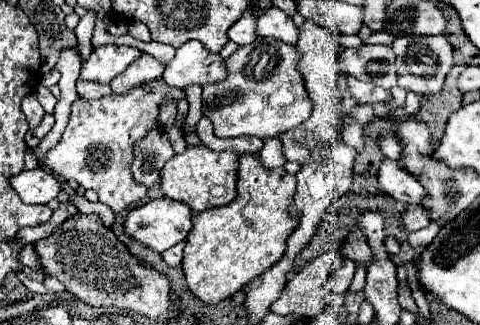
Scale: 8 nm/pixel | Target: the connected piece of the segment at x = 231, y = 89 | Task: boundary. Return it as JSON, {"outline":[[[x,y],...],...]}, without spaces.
{"outline":[[[257,37],[251,45],[241,45],[227,59],[229,77],[203,87],[203,115],[211,119],[217,137],[275,137],[295,129],[309,119],[313,103],[305,93],[305,79],[299,69],[297,45],[271,37]]]}

